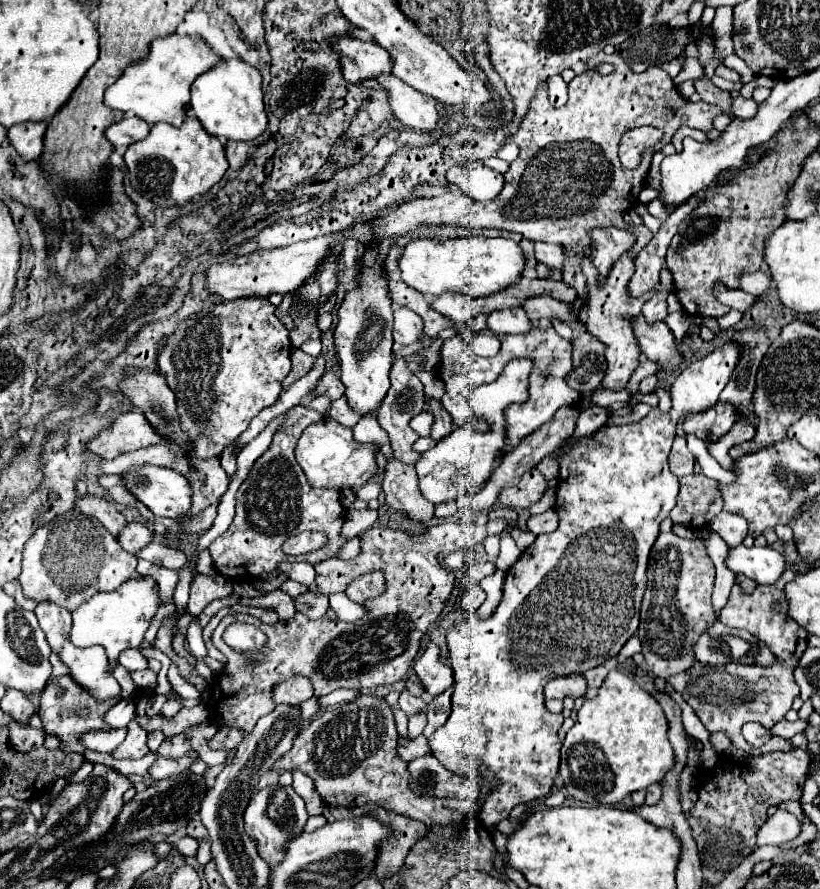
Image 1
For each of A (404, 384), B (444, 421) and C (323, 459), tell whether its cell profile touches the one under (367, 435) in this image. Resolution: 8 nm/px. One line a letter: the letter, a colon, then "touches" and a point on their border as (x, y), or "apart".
A: touches (387, 434)
B: apart
C: touches (364, 442)

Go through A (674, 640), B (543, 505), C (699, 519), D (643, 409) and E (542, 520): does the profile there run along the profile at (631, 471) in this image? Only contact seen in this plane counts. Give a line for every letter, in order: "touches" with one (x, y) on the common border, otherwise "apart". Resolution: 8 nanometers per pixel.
A: touches (646, 582)
B: touches (555, 498)
C: touches (676, 498)
D: touches (630, 422)
E: touches (557, 525)

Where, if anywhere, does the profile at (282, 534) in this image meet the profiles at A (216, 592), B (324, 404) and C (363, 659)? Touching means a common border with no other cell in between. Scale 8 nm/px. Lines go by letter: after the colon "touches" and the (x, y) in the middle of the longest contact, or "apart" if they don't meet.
A: touches (226, 576)
B: touches (313, 409)
C: touches (325, 559)

